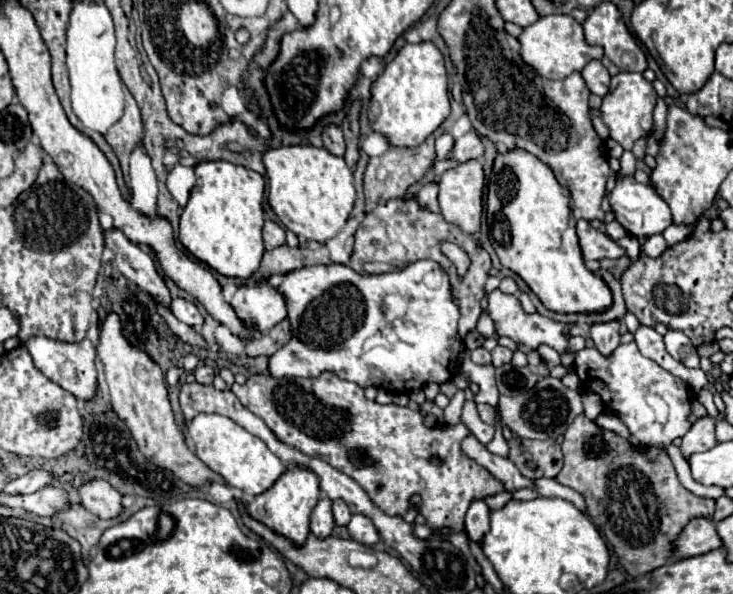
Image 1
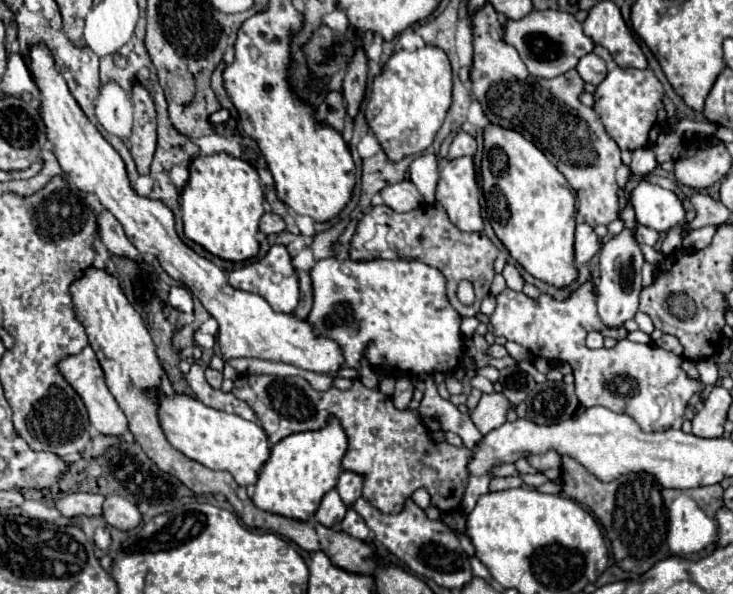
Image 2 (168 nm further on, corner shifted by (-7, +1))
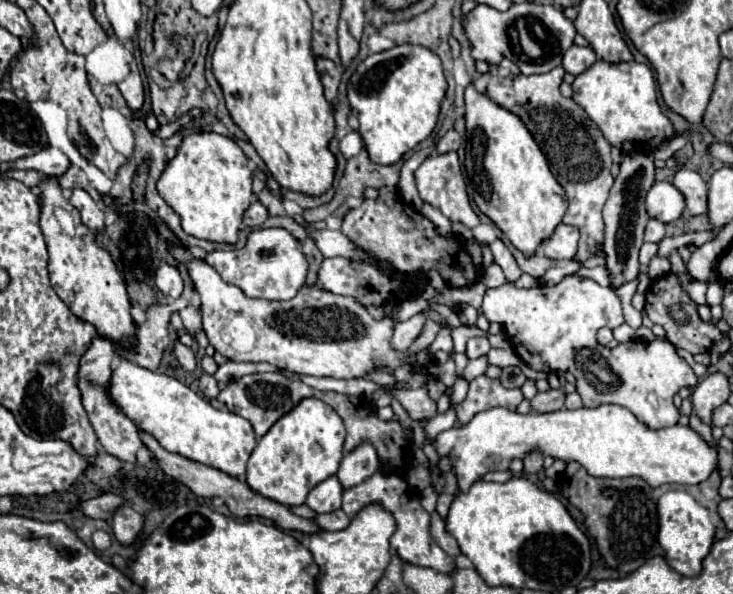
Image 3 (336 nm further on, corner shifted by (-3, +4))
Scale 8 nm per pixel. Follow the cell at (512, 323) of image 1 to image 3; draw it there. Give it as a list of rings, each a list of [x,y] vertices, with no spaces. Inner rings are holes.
[[[568,274],[552,288],[544,284],[528,290],[520,290],[514,284],[488,288],[482,314],[504,328],[514,348],[526,348],[532,356],[542,358],[542,366],[532,368],[540,372],[564,368],[574,374],[576,392],[582,396],[586,408],[598,406],[600,402],[624,406],[650,430],[674,426],[680,412],[672,398],[680,388],[694,388],[698,384],[696,374],[670,342],[622,342],[612,350],[596,344],[596,332],[602,326],[620,326],[624,316],[614,290],[600,286],[592,278]]]

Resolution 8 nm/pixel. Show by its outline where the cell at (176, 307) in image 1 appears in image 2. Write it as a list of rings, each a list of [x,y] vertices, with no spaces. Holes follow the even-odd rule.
[[[180,285],[170,287],[168,301],[170,301],[170,305],[172,305],[174,309],[178,309],[178,311],[182,311],[182,313],[192,313],[192,307],[194,307],[192,295],[190,295],[184,287],[180,287]]]

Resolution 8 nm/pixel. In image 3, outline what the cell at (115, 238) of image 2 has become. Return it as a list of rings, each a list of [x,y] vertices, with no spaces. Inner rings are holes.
[[[74,190],[72,198],[70,198],[70,204],[80,210],[82,222],[94,234],[100,234],[102,230],[106,230],[106,214],[104,214],[104,210],[84,190]]]

